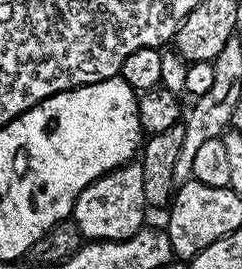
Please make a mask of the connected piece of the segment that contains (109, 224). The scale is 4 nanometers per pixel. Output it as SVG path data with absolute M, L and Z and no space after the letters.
M127 164L118 166L115 170L110 170L104 176L100 176L80 196L74 201L74 212L72 220L80 228L83 239L96 242L122 242L125 238L132 237L135 232L143 229L148 207L144 196L144 172L141 165Z

